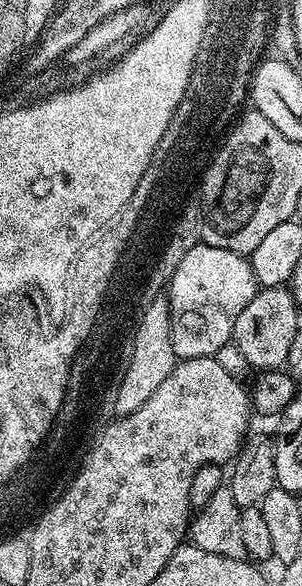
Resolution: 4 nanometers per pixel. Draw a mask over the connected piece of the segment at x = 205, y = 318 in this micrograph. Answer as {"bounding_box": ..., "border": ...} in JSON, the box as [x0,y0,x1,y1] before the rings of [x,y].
{"bounding_box":[167,242,259,358],"border":[[[202,242],[191,248],[179,261],[167,288],[170,312],[170,341],[176,358],[205,358],[220,354],[220,350],[232,342],[235,321],[244,307],[251,303],[259,286],[254,271],[246,256],[227,251],[225,248],[211,247]]]}

